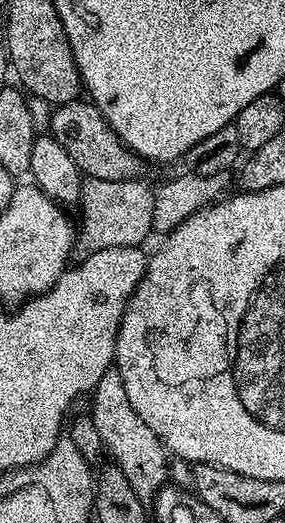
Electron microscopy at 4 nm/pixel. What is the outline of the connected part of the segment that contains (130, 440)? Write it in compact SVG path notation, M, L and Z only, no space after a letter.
M111 368L105 372L92 393L92 399L90 409L93 424L100 433L107 455L124 472L136 496L145 504L151 503L168 478L168 454L165 448L133 410L117 369Z

